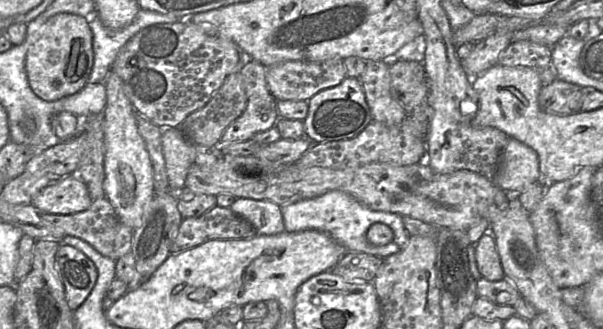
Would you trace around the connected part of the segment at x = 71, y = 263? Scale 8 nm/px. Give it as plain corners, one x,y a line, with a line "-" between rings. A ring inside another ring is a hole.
60,243
56,263
63,281
65,298
71,310
77,310
96,284
98,271
94,262
80,250

